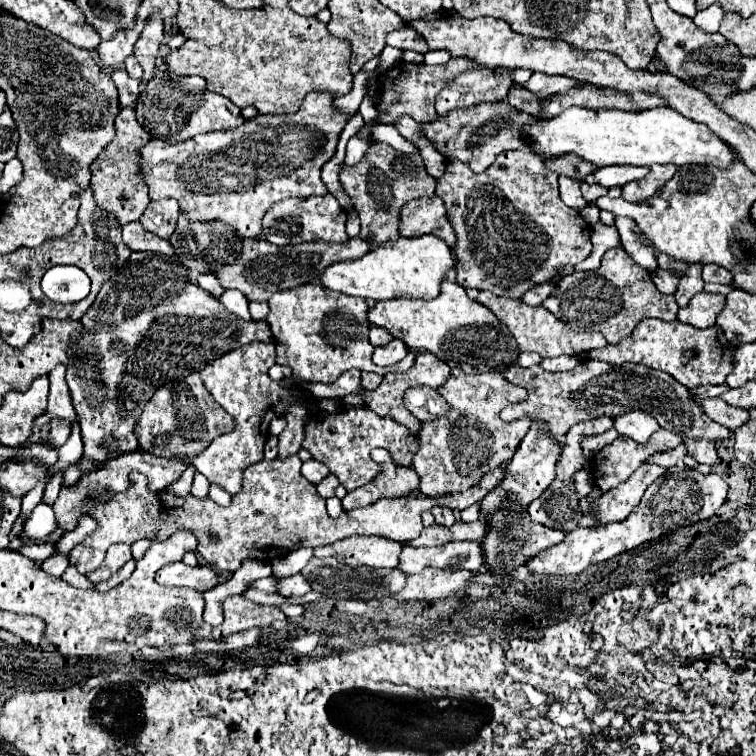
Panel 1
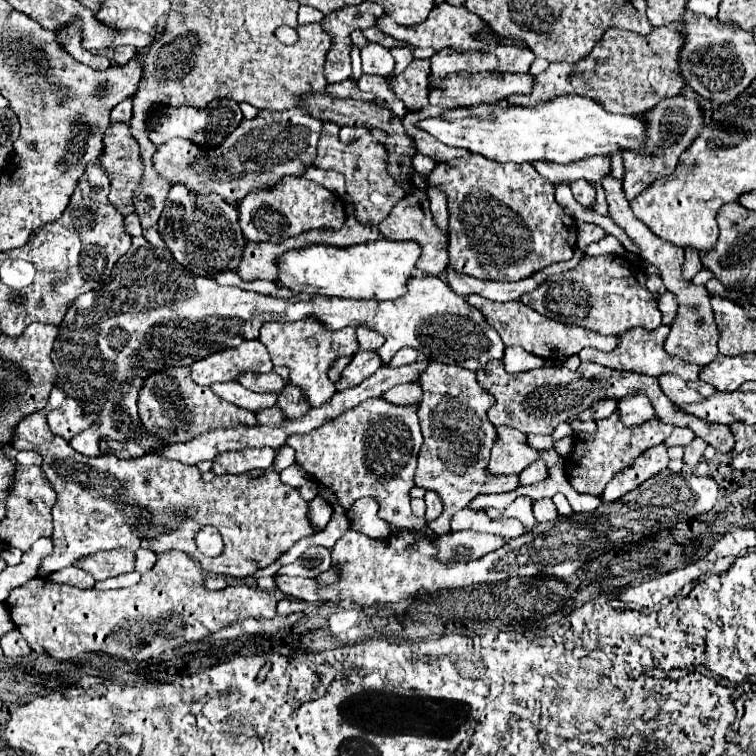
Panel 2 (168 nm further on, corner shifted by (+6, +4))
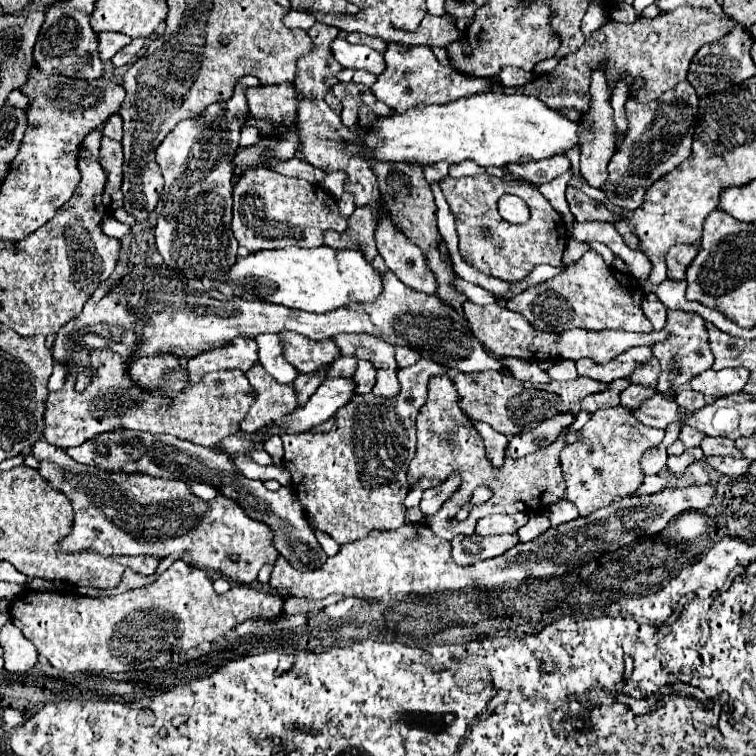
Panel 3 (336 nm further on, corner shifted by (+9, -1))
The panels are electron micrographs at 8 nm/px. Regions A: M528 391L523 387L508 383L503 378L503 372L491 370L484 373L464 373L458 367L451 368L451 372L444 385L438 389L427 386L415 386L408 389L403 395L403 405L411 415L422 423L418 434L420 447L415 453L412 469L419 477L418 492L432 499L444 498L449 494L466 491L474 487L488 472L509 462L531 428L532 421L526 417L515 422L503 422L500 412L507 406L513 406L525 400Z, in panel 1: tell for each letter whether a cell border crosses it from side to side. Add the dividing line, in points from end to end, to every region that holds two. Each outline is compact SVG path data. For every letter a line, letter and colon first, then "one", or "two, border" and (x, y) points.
A: two, border (437, 389), (446, 403), (447, 410), (441, 416), (426, 420), (422, 424)

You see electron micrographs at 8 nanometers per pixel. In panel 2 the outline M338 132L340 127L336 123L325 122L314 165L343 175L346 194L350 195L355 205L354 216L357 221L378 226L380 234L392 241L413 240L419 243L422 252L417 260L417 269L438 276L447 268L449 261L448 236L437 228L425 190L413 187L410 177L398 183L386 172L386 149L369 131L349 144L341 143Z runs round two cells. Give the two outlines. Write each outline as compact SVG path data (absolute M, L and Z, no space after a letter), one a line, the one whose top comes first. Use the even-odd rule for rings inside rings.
M325 122L319 139L317 158L314 160L314 165L341 173L344 177L346 194L350 195L353 205L355 205L355 219L361 223L379 226L379 223L389 215L393 206L412 190L412 178L406 177L403 182L398 183L396 179L386 172L386 149L382 143L373 138L369 131L366 135L349 144L341 143L338 132L340 132L340 127L336 123Z
M413 187L406 197L402 197L389 215L379 223L379 231L382 236L392 241L413 240L421 245L421 257L417 260L417 269L428 275L436 275L447 268L448 264L448 236L443 230L437 228L434 216L430 210L429 198L426 198L425 190Z

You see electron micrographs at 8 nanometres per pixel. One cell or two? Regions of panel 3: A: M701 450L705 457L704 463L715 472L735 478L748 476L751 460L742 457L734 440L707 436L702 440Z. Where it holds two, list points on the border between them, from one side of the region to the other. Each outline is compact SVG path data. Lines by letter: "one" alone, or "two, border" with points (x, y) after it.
A: two, border (705, 457), (711, 455), (741, 457)

